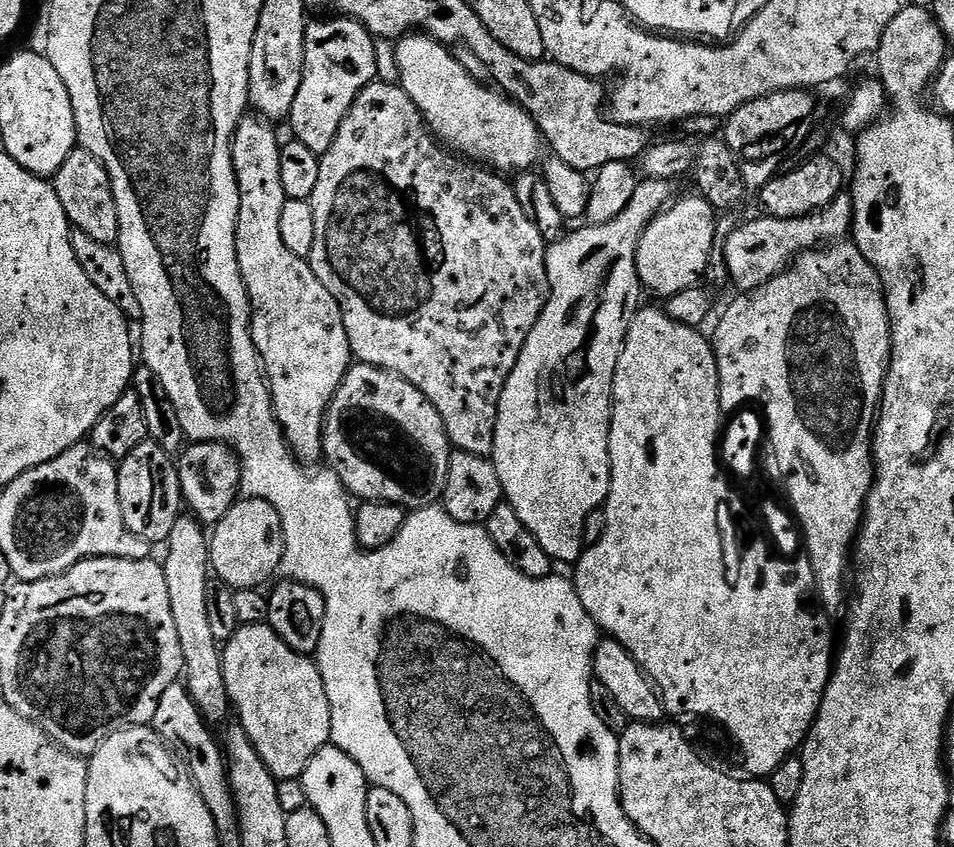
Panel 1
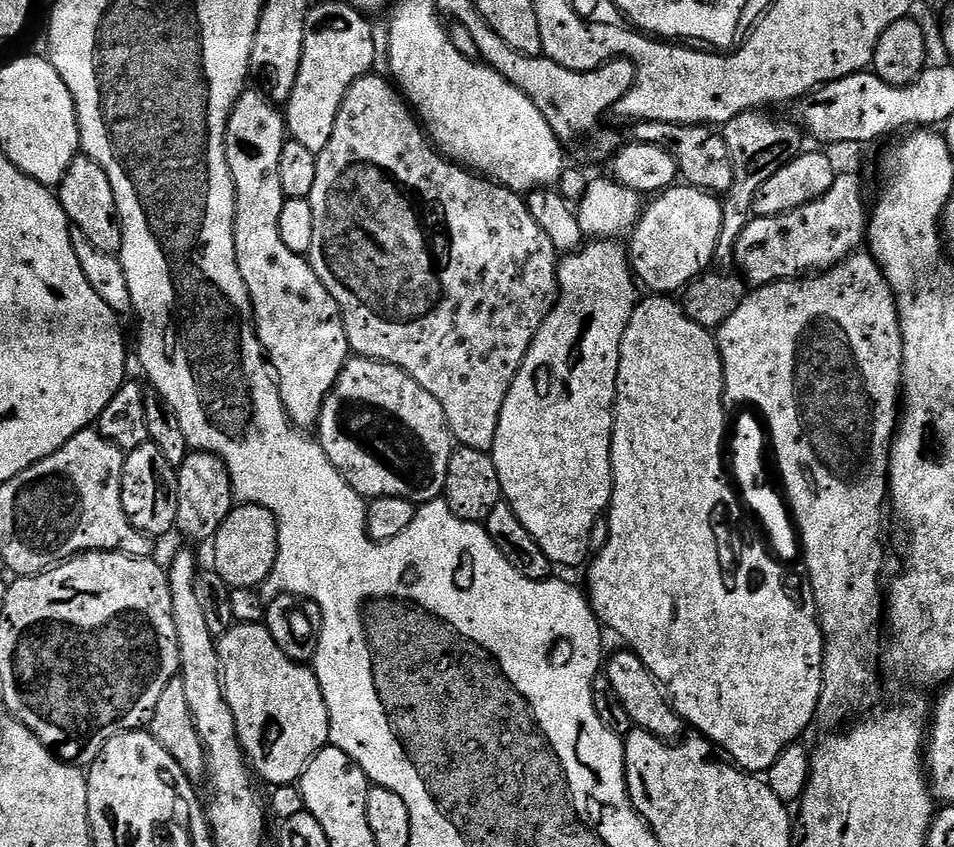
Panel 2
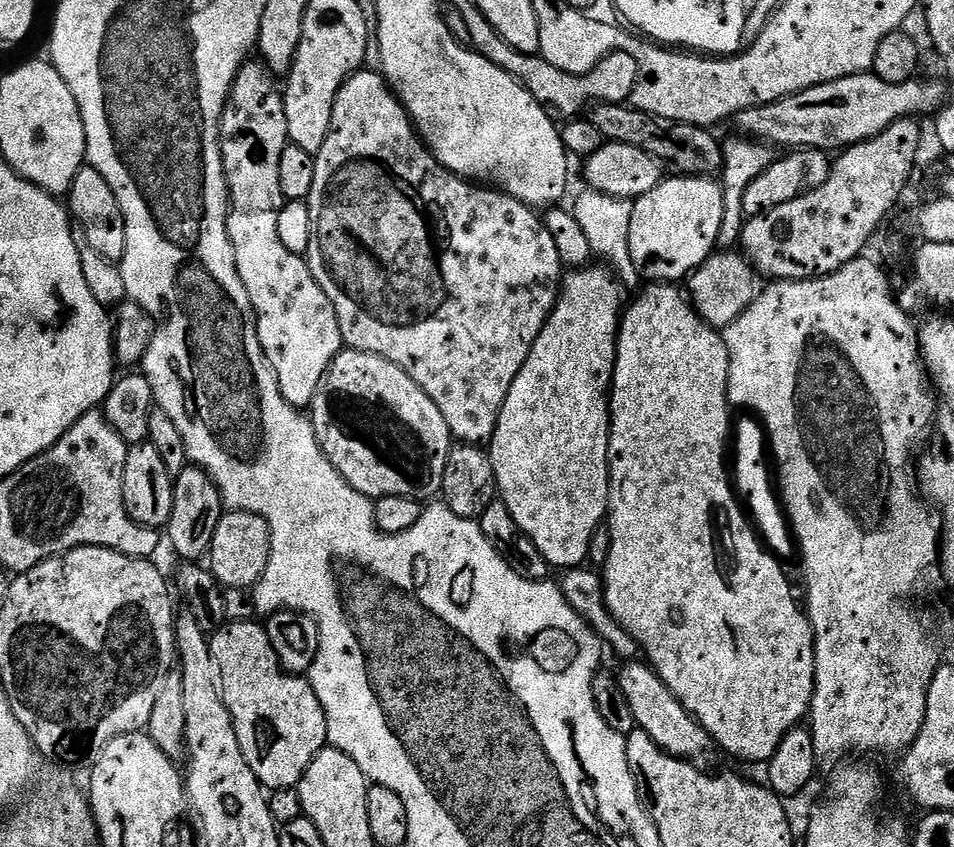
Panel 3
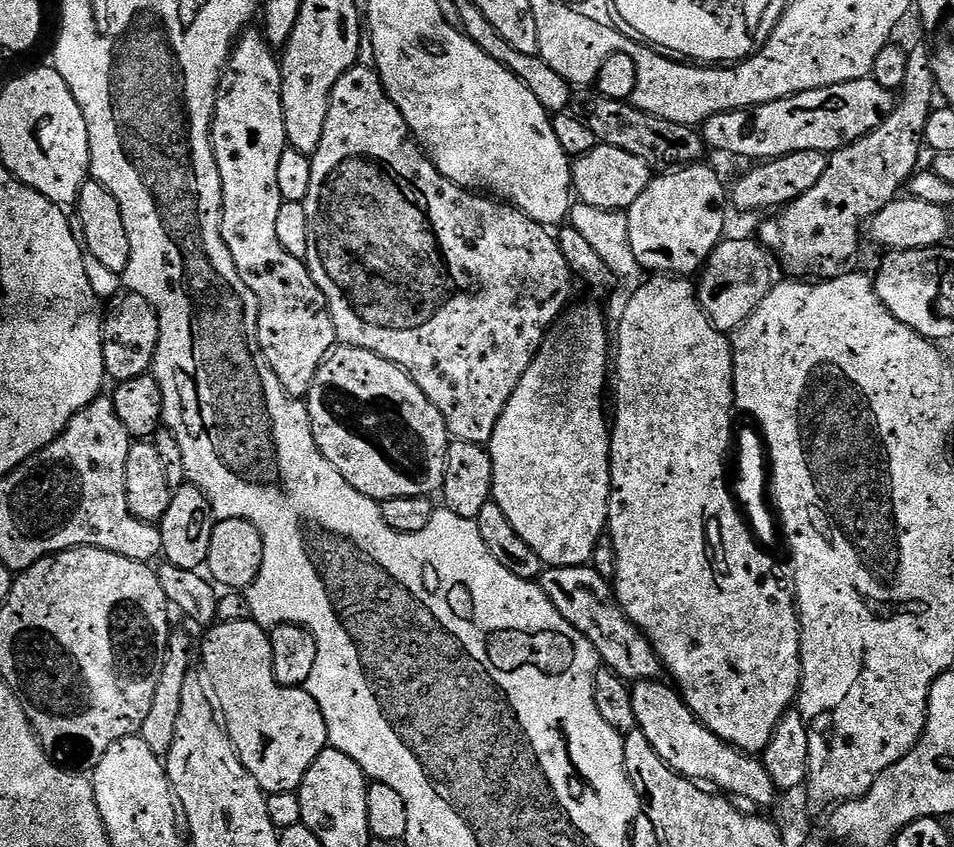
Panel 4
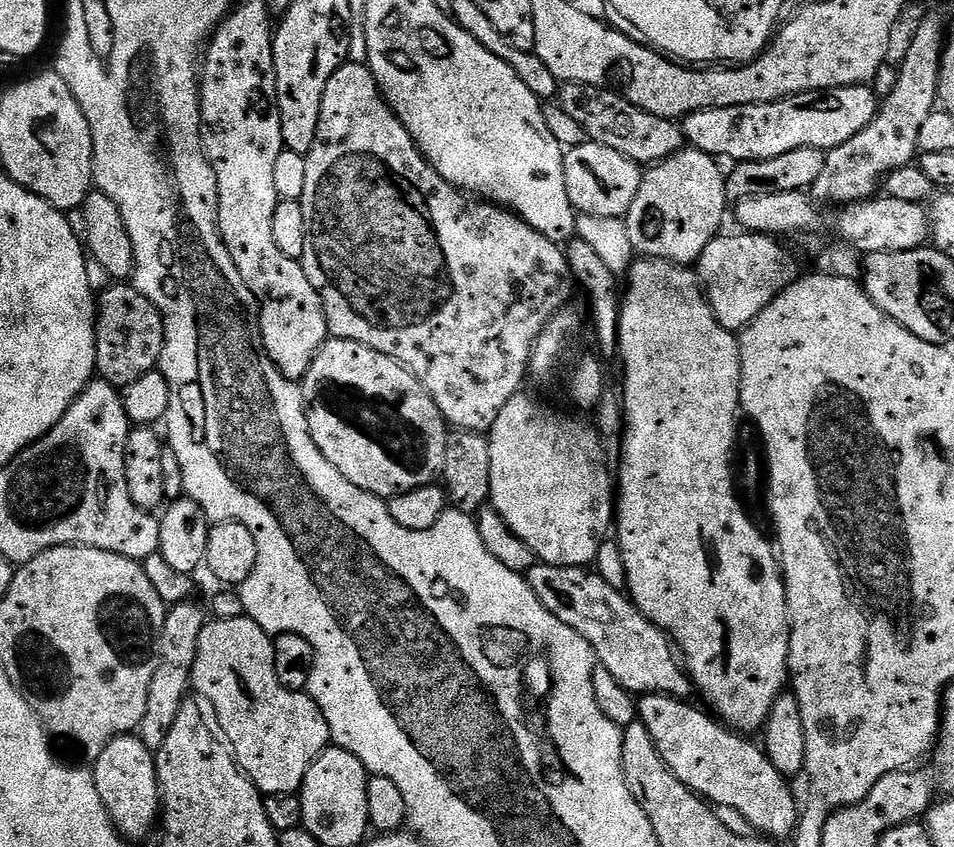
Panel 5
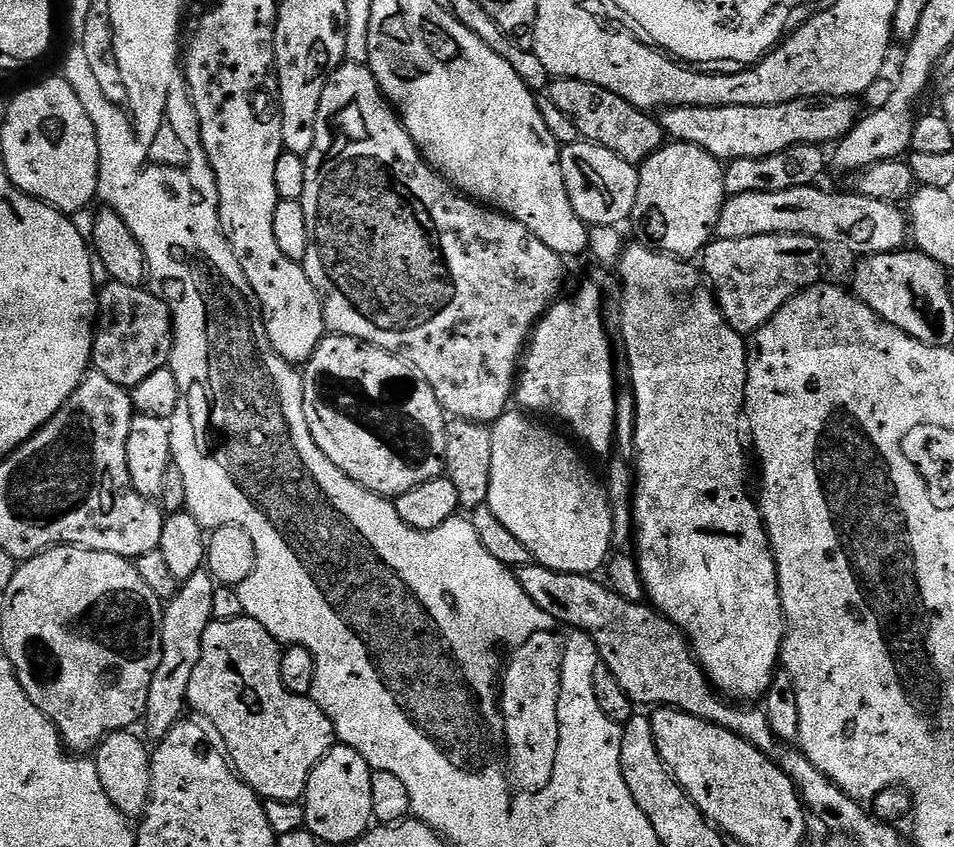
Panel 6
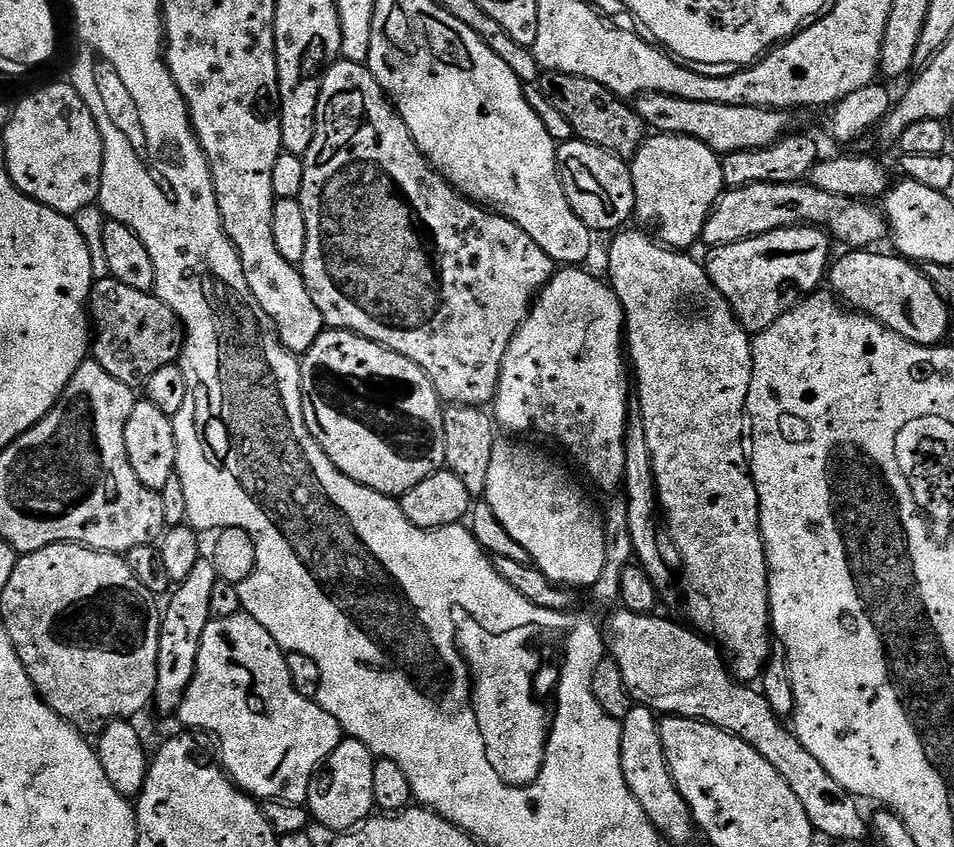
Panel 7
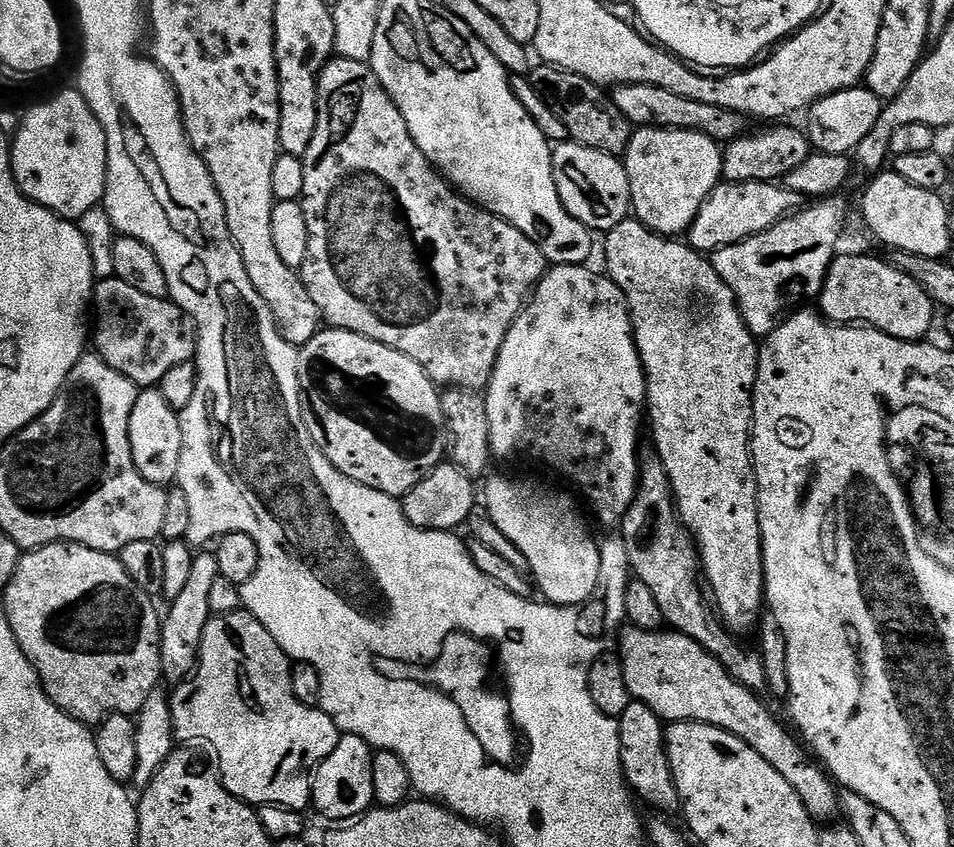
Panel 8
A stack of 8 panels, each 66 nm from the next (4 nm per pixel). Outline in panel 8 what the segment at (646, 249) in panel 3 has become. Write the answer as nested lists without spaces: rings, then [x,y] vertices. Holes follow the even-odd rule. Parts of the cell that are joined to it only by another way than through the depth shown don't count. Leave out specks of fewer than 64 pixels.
[[[636,128],[623,154],[629,175],[631,211],[651,232],[680,238],[698,218],[702,202],[722,180],[722,148],[701,132],[677,128]]]

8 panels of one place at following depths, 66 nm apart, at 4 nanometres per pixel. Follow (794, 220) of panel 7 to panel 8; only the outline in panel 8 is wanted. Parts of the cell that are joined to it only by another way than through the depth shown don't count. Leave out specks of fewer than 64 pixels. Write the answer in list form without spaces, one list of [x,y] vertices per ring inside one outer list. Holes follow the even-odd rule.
[[[721,182],[708,195],[706,202],[702,202],[698,218],[694,218],[688,227],[686,240],[697,252],[711,254],[719,248],[749,240],[751,236],[770,230],[778,221],[799,212],[801,207],[801,195],[780,182]]]

